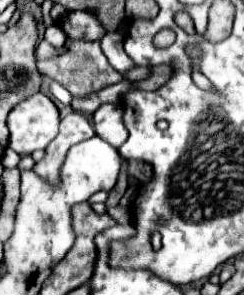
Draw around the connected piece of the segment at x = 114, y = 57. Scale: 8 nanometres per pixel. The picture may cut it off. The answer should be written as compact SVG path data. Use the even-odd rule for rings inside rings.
M106 32L106 36L102 38L102 52L106 54L108 62L110 62L120 74L124 74L126 70L134 68L132 60L126 56L126 52L124 52L124 48L122 48L120 32Z

